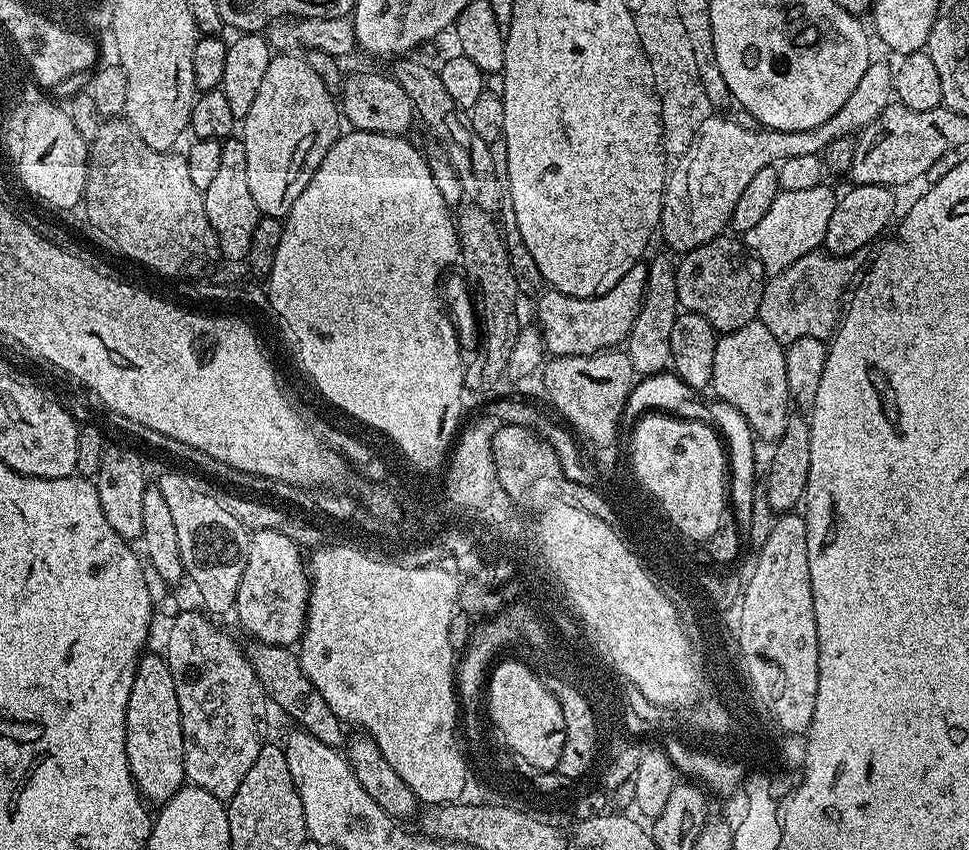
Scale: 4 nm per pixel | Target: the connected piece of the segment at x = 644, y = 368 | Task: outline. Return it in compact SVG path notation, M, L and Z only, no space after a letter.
M666 258L653 259L647 265L647 270L648 281L644 301L638 310L638 318L634 318L634 326L626 341L626 351L632 363L633 373L640 378L658 375L671 365L670 330L678 314L676 264Z

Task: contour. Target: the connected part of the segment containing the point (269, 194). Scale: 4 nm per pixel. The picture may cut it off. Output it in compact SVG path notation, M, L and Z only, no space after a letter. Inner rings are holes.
M300 54L273 55L262 87L242 121L246 146L246 178L254 206L261 216L283 221L298 194L306 190L314 170L326 158L330 146L342 135L342 112L335 95L328 92L318 74Z

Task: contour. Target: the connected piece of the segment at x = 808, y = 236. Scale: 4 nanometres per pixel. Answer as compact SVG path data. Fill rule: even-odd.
M826 184L806 191L782 190L762 221L744 234L745 247L759 258L767 275L778 274L823 245L826 226L829 225L837 203L837 195Z

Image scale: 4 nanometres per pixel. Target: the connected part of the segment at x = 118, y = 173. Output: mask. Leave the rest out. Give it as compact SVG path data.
M109 117L99 127L97 137L90 142L88 169L91 177L88 179L85 192L88 200L90 220L122 250L140 258L144 262L156 264L160 270L176 270L182 260L187 262L192 257L202 257L214 262L221 257L220 243L217 235L206 217L204 193L191 181L190 170L187 169L187 157L174 150L156 151L147 146L139 138L127 119Z

